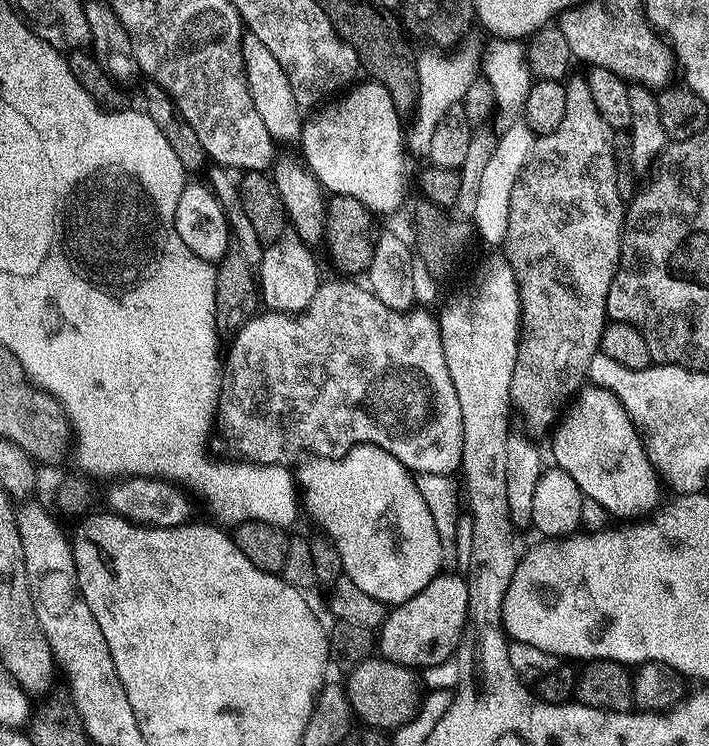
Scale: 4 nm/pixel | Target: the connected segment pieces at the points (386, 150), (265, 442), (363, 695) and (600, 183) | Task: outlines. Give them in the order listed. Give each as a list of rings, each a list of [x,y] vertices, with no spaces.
[[[375,82],[367,83],[357,83],[349,87],[343,94],[337,95],[331,102],[313,111],[303,121],[298,146],[304,151],[303,163],[320,181],[321,188],[338,196],[358,198],[358,202],[366,205],[369,212],[373,214],[396,212],[403,206],[404,191],[408,188],[408,168],[404,165],[406,136],[402,130],[400,133],[402,116],[394,110],[394,102],[390,102],[390,94],[386,86]]]
[[[336,278],[321,283],[320,289],[305,308],[295,314],[291,312],[261,311],[245,321],[231,337],[232,345],[227,345],[226,355],[222,360],[220,377],[220,403],[218,405],[218,424],[224,427],[228,440],[237,448],[245,461],[254,464],[282,464],[296,456],[302,448],[309,448],[316,458],[336,460],[345,456],[357,444],[372,444],[375,448],[386,450],[408,467],[409,472],[419,474],[438,474],[452,476],[460,472],[462,462],[462,406],[458,402],[458,390],[454,390],[454,381],[450,378],[450,370],[446,370],[446,354],[442,354],[442,338],[440,337],[440,321],[431,311],[401,310],[386,306],[363,283],[349,282],[344,278]]]
[[[369,658],[351,669],[347,676],[348,701],[352,703],[355,719],[361,725],[377,730],[395,730],[406,722],[417,719],[422,684],[413,669],[404,668],[383,658]]]
[[[573,75],[564,84],[566,111],[558,130],[554,130],[545,136],[535,137],[532,144],[532,153],[523,164],[517,181],[514,182],[513,193],[510,194],[509,221],[506,236],[502,243],[503,259],[508,261],[510,270],[514,270],[514,278],[518,282],[518,294],[520,295],[520,341],[518,342],[518,354],[514,362],[514,370],[510,378],[511,407],[514,409],[515,415],[516,412],[520,415],[520,420],[524,423],[525,428],[523,428],[523,431],[532,438],[542,435],[548,427],[549,431],[557,423],[558,411],[556,412],[556,408],[561,407],[560,409],[563,409],[579,393],[585,383],[590,362],[600,352],[600,339],[608,320],[606,298],[610,294],[610,282],[614,282],[616,267],[620,264],[620,235],[624,229],[626,202],[618,194],[618,186],[616,185],[616,163],[612,153],[614,130],[606,122],[606,118],[602,118],[602,114],[598,114],[598,106],[594,106],[594,98],[590,95],[590,86],[587,79],[583,75],[575,76]]]

